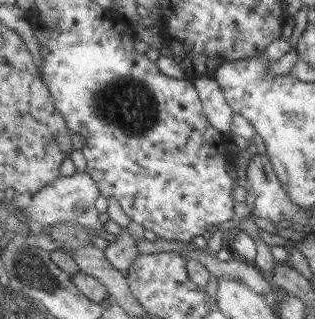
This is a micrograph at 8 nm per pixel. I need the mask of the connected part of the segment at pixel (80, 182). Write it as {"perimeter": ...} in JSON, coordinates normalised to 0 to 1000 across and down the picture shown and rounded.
{"perimeter":[[[273,536],[238,539],[225,552],[194,552],[124,605],[105,611],[102,633],[76,655],[98,693],[133,705],[175,705],[203,693],[235,693],[263,712],[327,730],[330,705],[314,690],[314,665],[302,652],[302,624],[317,618],[305,567]]]}

